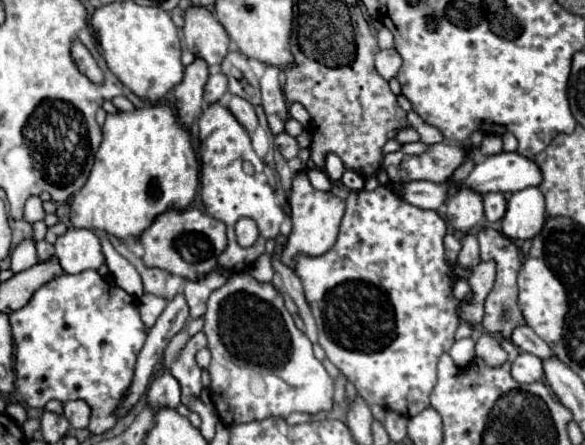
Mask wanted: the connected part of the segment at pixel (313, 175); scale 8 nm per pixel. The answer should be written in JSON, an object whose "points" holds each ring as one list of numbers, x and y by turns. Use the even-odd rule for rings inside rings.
{"points":[[309,169,309,171,307,171,307,177,309,177,311,185,313,185,315,189,319,189,319,191,331,191,331,187,333,187,331,179,329,179,323,171,319,171,319,169]]}

